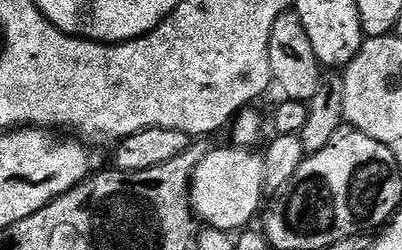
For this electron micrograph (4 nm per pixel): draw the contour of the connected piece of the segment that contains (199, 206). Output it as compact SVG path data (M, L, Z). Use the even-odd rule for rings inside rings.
M249 148L230 149L210 149L199 168L195 168L189 184L189 205L198 223L211 229L240 232L252 223L249 221L256 214L258 217L263 206L261 196L267 192L263 180L263 157Z

